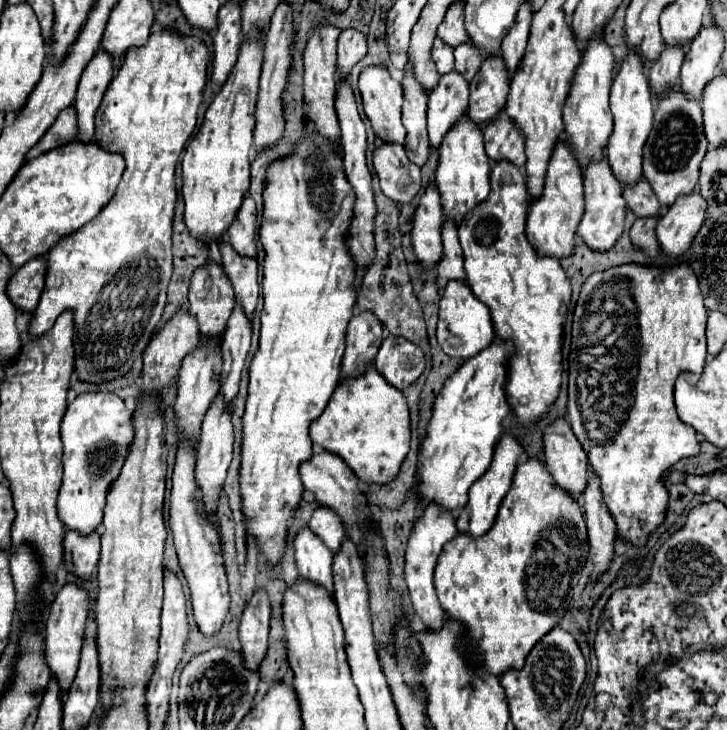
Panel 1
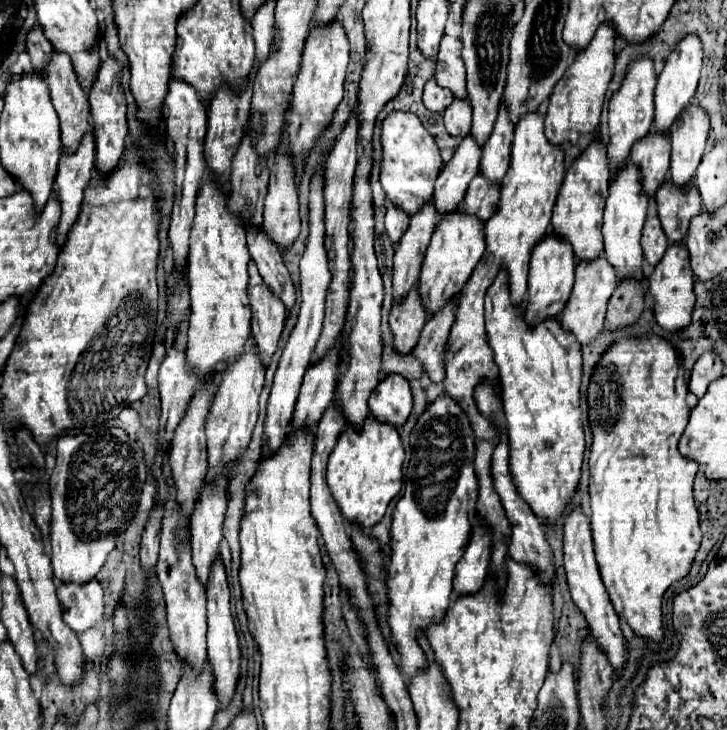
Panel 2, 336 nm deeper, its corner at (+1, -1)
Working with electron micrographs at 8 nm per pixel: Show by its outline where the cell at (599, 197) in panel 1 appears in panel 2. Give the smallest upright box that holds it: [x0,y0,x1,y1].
[560,256,618,344]

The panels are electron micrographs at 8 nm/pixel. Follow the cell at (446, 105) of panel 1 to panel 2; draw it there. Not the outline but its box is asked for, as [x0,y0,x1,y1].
[394,200,438,300]

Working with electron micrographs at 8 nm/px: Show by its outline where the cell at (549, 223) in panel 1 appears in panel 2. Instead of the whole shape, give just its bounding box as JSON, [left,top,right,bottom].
[526,232,574,324]

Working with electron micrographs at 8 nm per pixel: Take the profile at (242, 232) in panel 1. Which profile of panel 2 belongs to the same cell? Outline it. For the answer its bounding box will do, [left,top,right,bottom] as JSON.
[248,264,286,366]

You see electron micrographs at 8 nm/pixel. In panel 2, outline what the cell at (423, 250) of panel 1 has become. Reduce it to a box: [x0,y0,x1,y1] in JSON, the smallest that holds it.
[390,288,428,352]

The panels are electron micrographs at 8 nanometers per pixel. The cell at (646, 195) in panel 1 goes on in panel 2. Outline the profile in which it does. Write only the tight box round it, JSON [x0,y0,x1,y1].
[642,216,668,266]

